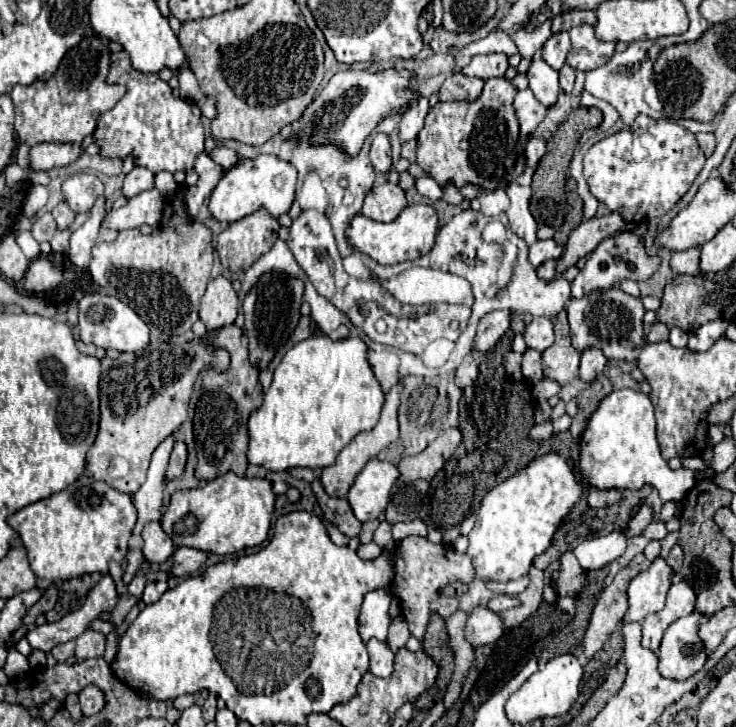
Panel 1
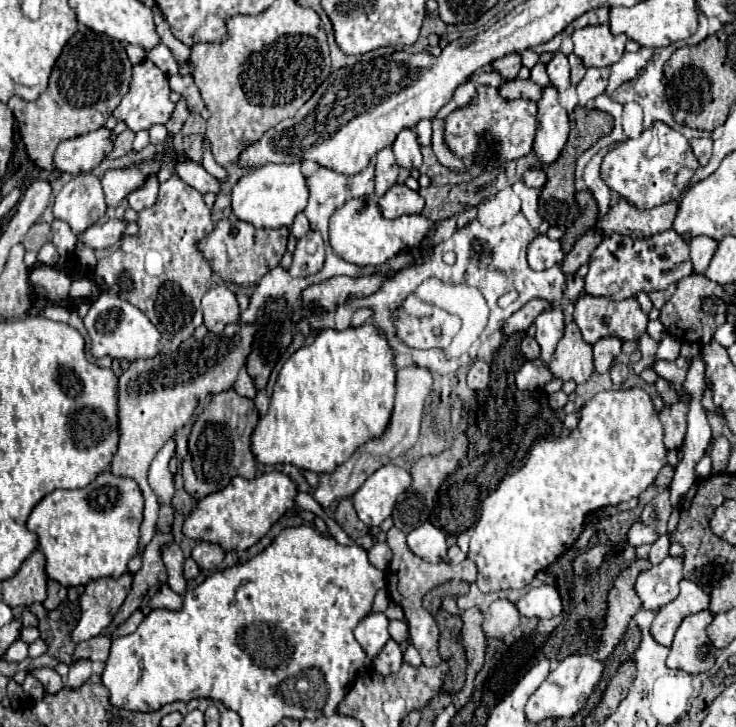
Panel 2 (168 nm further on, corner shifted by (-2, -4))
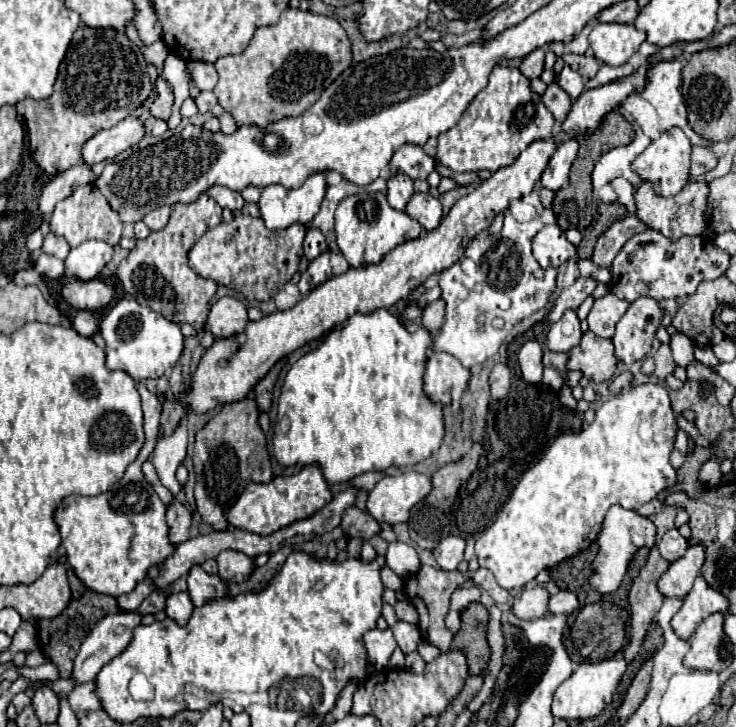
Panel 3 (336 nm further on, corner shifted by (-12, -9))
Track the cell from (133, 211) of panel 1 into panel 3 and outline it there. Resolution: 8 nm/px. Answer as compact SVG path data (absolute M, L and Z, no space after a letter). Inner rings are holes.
M88 240L78 248L72 248L66 258L66 276L92 280L114 256L114 246L104 240Z

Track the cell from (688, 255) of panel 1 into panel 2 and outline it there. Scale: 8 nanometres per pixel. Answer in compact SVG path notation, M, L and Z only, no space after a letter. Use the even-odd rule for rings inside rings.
M692 237L690 241L690 255L692 255L692 263L696 273L704 273L712 255L718 249L718 241L712 237Z

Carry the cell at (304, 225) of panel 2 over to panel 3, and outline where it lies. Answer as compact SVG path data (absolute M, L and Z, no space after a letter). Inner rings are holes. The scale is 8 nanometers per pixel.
M310 224L306 230L308 232L306 232L306 238L304 238L304 256L308 260L312 260L312 258L316 258L316 254L326 250L326 240L324 240L324 234L316 226Z

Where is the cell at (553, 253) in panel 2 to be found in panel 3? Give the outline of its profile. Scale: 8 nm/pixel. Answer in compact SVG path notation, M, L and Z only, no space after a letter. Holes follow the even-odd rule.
M544 226L532 240L532 252L538 264L546 268L560 268L570 256L576 256L574 244L570 244L564 232L556 226Z

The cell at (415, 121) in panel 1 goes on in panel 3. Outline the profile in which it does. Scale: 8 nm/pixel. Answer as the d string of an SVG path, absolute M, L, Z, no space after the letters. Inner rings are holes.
M404 144L390 160L390 172L404 172L412 180L426 180L428 174L434 170L434 158L428 156L422 146Z

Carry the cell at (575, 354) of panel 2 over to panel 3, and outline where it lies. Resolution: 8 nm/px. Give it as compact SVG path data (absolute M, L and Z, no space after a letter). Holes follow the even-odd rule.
M590 330L584 332L578 346L568 352L568 370L580 370L592 382L606 382L616 372L616 356L612 340L596 338Z

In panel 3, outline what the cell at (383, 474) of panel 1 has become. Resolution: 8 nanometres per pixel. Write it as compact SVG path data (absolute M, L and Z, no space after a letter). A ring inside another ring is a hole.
M402 472L398 476L384 476L368 494L368 514L386 524L406 522L410 508L432 490L430 478L418 472Z

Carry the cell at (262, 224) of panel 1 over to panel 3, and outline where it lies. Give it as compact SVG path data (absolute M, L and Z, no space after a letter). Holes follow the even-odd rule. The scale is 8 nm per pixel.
M238 214L202 236L190 250L188 264L202 278L212 278L218 284L234 288L248 300L270 300L298 270L304 232L304 224L294 224L286 230L268 230L260 218Z

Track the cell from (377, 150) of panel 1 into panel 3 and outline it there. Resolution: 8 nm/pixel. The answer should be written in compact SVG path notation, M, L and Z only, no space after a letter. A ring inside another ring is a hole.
M396 172L388 178L388 202L392 208L396 210L404 210L408 198L414 194L414 188L412 188L412 180L404 174L404 172Z

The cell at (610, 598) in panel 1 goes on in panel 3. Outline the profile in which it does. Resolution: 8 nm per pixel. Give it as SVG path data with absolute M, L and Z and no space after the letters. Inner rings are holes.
M654 546L650 550L648 562L640 570L640 574L636 576L628 592L632 616L630 616L630 628L628 628L628 642L622 648L626 662L632 662L632 658L638 654L640 644L646 636L646 630L664 602L664 598L660 598L660 592L656 590L656 582L664 574L664 570L668 570L668 566L670 564L658 554L658 548Z

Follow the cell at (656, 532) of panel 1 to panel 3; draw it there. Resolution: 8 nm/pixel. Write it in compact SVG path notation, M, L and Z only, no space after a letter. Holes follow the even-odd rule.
M612 506L608 510L608 514L604 518L604 524L602 524L602 530L598 534L600 552L598 552L596 560L592 562L592 570L594 570L594 574L590 576L592 586L602 594L618 590L618 586L620 586L620 582L626 574L626 568L628 568L628 562L630 562L632 554L642 546L652 548L654 546L654 536L656 536L656 526L648 518L638 516L634 510L624 510L622 506Z

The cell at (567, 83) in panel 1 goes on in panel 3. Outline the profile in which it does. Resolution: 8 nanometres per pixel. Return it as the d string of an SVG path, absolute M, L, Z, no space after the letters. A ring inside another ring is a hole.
M586 54L586 56L582 58L580 66L578 66L578 72L582 74L582 78L592 78L592 76L596 76L598 68L600 68L600 62L598 62L594 56Z

